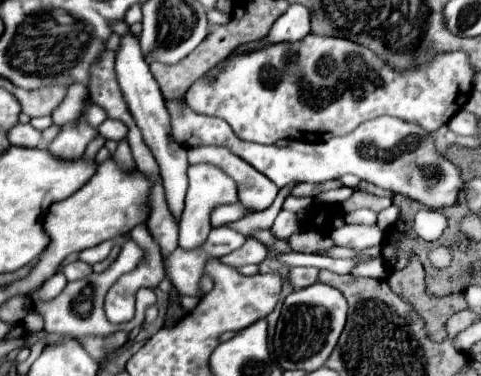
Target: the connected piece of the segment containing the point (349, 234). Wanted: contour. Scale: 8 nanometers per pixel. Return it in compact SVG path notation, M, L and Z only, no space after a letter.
M345 224L343 228L333 230L331 238L337 246L365 250L371 246L379 246L383 242L383 232L377 226L349 226L349 224Z

